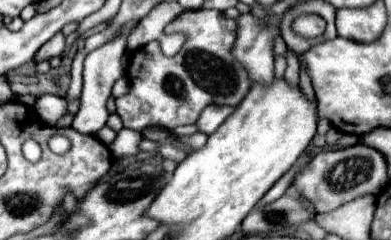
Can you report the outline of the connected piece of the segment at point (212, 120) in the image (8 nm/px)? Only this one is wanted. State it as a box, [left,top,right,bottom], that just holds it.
[197,104,235,134]

